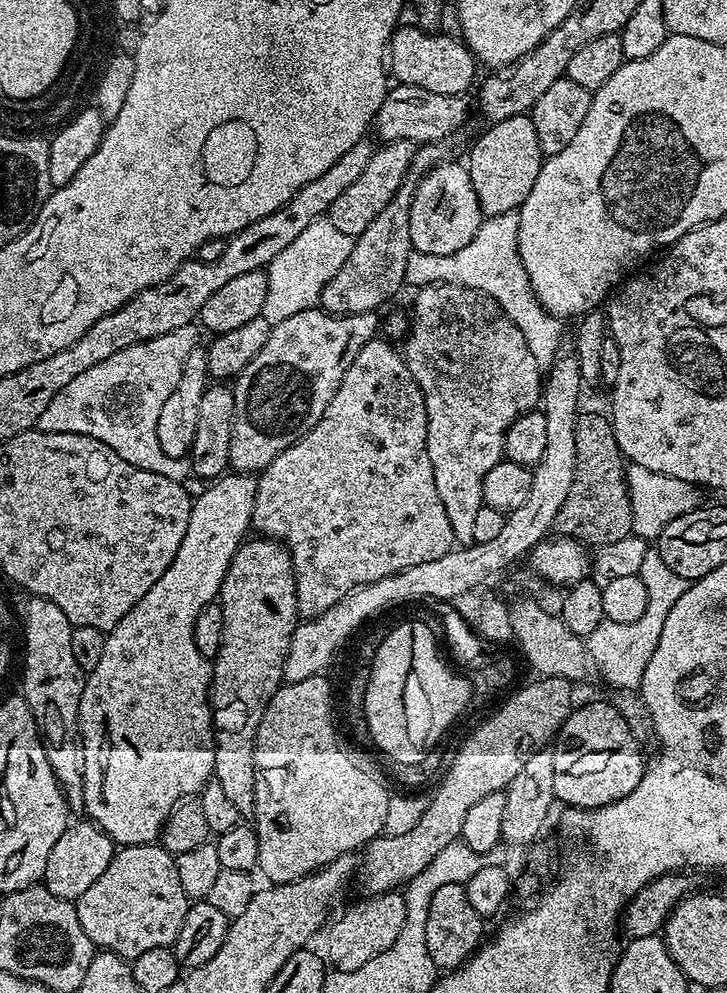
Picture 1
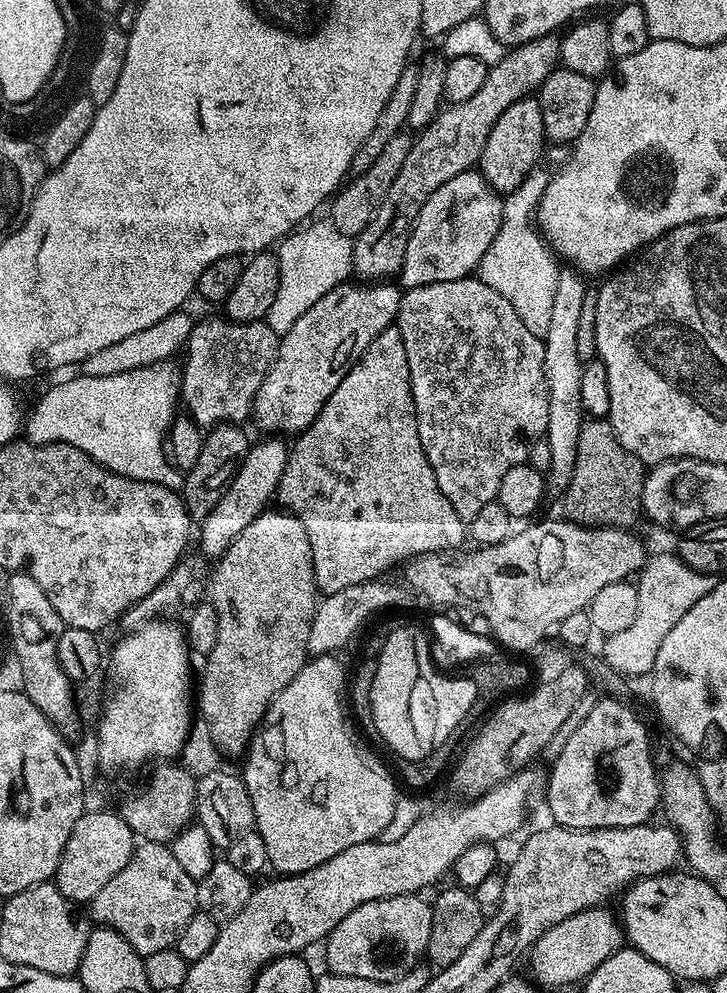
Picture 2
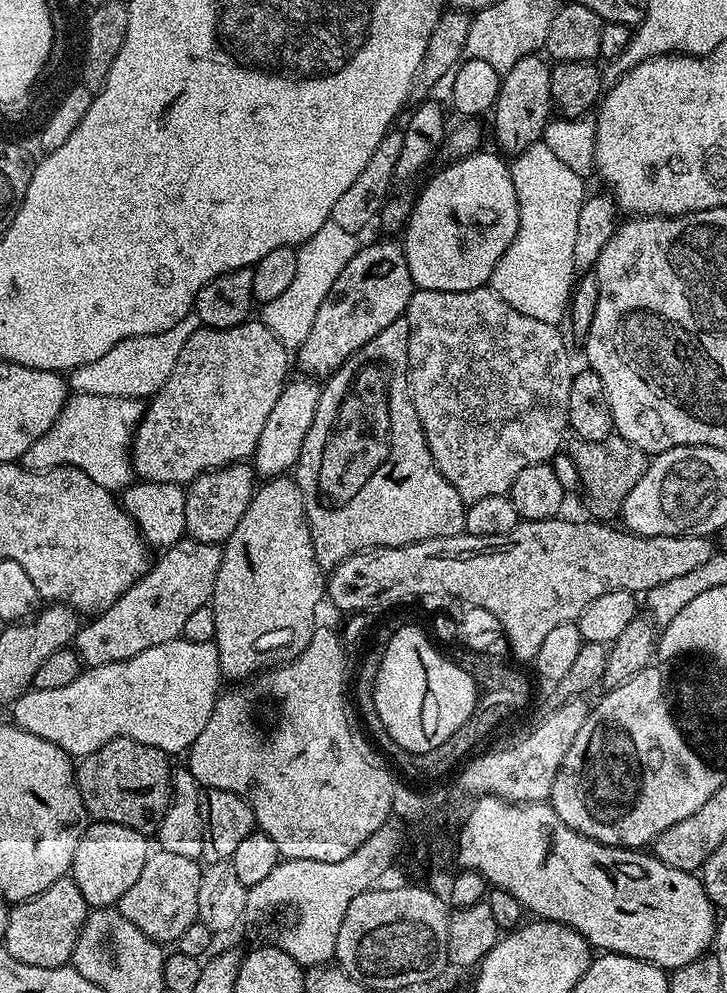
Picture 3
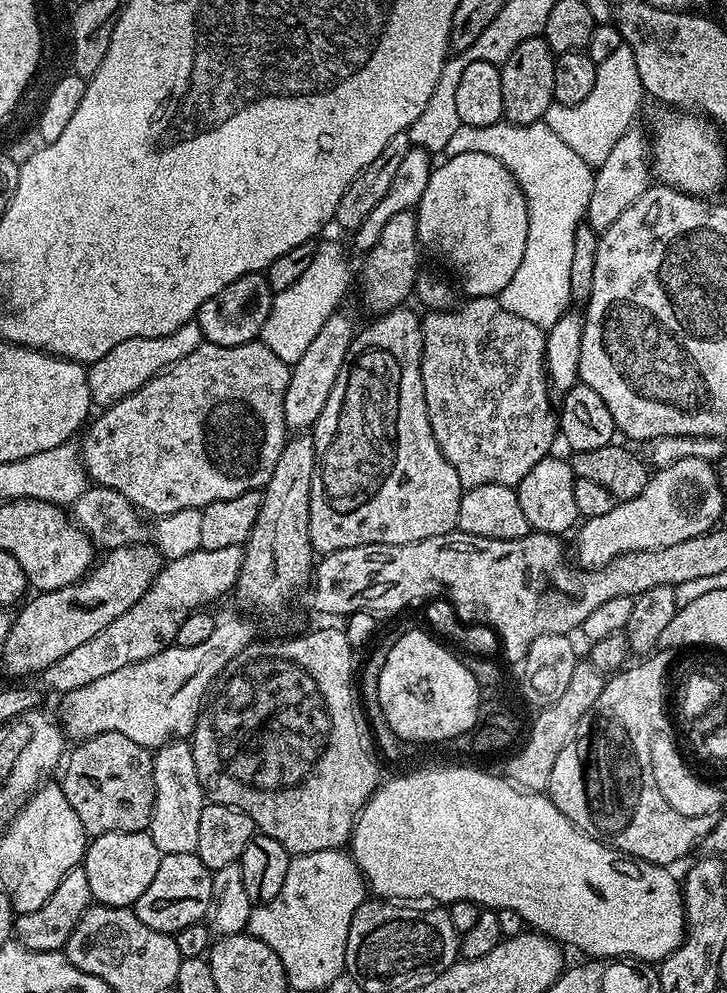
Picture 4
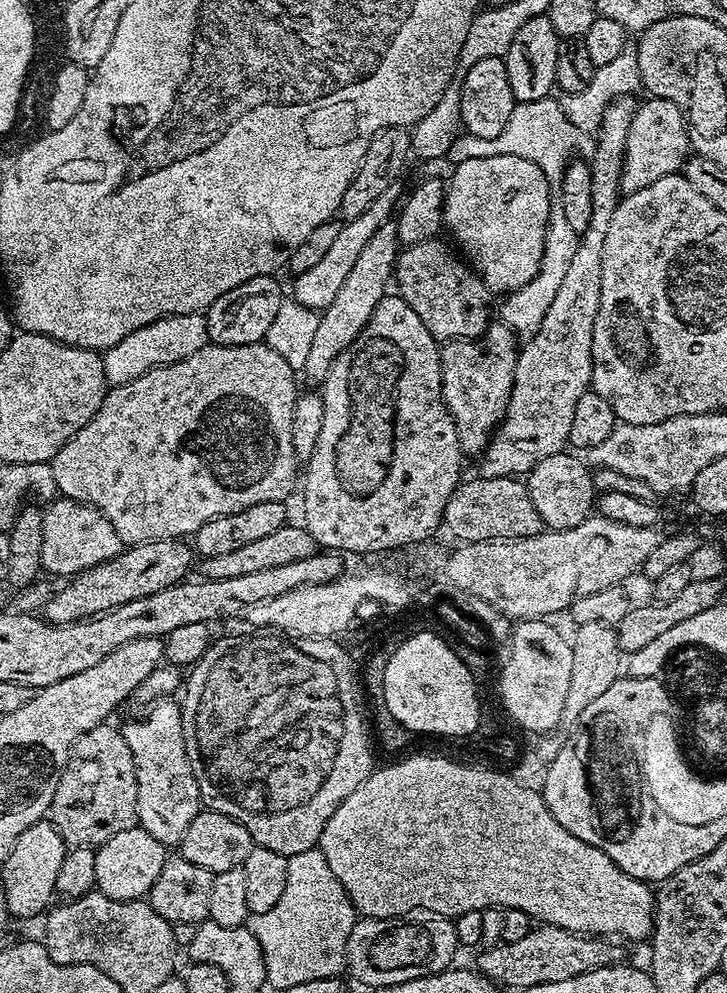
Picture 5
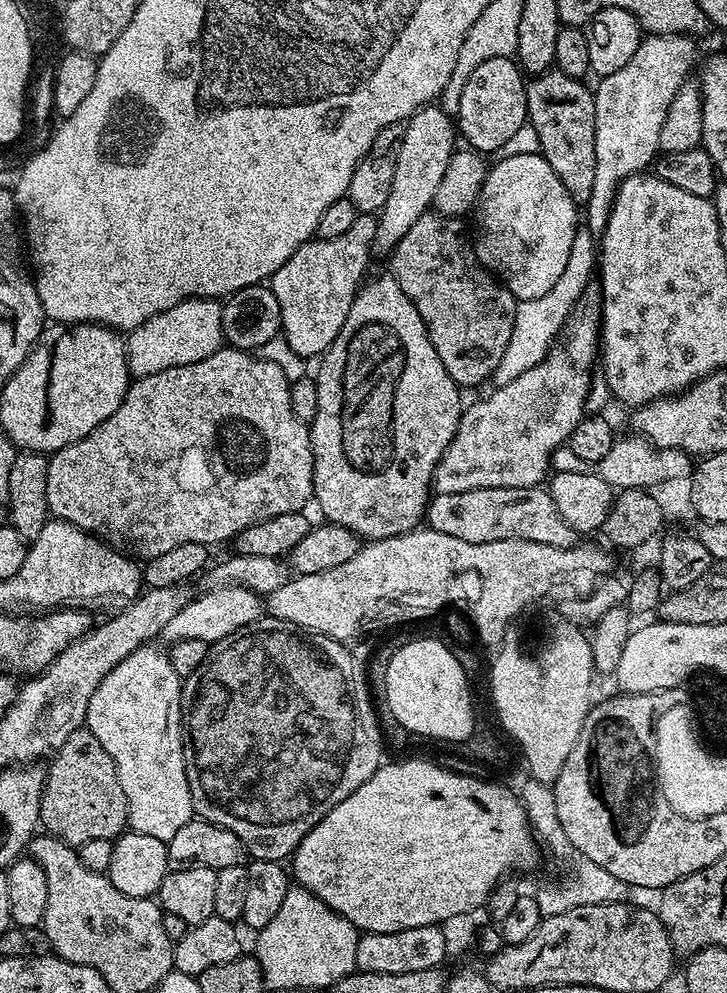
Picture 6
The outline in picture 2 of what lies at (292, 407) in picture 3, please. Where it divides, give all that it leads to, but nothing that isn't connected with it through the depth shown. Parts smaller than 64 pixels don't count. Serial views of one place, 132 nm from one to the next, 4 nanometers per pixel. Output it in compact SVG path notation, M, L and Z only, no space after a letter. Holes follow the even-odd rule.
M280 438L260 439L264 440L258 441L257 444L255 441L249 447L243 466L228 483L228 489L222 494L222 498L218 498L214 510L210 510L210 514L204 517L199 525L200 548L205 552L205 557L221 556L230 546L230 542L234 542L234 538L238 538L238 534L246 530L246 526L250 526L250 522L254 522L254 518L258 518L260 513L265 511L267 504L264 503L275 497L278 482L282 480L282 470L286 470L289 445L283 444L280 441L283 439Z

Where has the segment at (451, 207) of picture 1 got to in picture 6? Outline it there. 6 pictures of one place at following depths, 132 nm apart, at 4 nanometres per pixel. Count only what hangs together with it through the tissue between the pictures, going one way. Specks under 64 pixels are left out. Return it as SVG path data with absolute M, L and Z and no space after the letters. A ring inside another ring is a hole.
M535 152L504 154L497 164L488 169L474 216L480 219L480 241L475 241L476 257L480 263L509 288L517 302L530 298L542 298L558 282L566 262L570 262L570 246L574 246L574 234L578 227L578 205L562 186L558 174L550 170L550 162Z

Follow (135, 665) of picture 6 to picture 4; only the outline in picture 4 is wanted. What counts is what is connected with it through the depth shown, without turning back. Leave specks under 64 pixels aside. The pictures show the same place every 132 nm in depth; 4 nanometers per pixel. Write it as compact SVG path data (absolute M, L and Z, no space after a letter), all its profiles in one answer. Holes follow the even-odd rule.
M173 738L155 749L154 762L154 806L150 835L154 846L166 856L190 854L198 846L198 822L206 803L204 787L198 782L198 766L194 766L192 745L187 739Z

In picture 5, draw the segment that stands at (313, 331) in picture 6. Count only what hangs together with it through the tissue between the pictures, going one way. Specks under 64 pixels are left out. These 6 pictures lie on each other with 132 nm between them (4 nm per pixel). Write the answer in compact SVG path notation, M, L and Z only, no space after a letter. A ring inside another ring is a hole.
M399 183L386 186L385 192L378 194L378 198L374 198L374 202L370 202L370 207L364 213L358 214L358 218L347 221L341 227L338 239L330 245L330 251L310 270L306 270L301 276L295 277L296 292L294 292L294 298L299 304L304 304L308 308L323 310L326 306L330 306L330 302L334 302L334 297L338 295L338 289L342 287L342 282L346 282L350 269L354 267L354 261L362 255L366 242L370 242L370 238L376 233L378 226L387 224L393 219L402 200L400 187Z

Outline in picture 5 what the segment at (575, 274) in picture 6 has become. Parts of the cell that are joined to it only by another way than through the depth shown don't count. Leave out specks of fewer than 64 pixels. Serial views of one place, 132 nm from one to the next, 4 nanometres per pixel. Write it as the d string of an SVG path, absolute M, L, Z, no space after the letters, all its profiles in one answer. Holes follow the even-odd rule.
M553 210L546 226L546 242L538 274L534 274L534 278L530 278L530 282L517 292L507 293L501 299L504 300L501 304L499 301L499 323L506 325L521 341L527 342L530 338L534 338L534 334L538 334L538 326L542 326L542 318L546 318L546 310L550 310L550 302L554 302L554 297L565 278L566 269L570 267L570 262L574 258L577 239L578 233L570 230L564 215L559 210Z

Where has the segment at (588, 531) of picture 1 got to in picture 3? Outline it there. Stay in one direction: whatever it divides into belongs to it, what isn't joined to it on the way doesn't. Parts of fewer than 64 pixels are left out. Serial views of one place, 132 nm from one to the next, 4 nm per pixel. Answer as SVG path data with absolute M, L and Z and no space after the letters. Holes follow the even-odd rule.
M610 435L598 442L577 439L576 445L570 448L570 455L574 466L578 470L582 495L588 499L588 508L593 512L595 519L608 522L620 516L622 506L626 502L626 494L638 486L638 478L648 468L649 457L638 446L626 442L618 435Z

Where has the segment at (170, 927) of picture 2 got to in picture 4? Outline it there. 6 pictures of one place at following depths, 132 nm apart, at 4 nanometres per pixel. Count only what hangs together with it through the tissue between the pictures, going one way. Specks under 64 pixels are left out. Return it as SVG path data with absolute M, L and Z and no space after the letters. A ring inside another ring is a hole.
M195 852L161 855L154 879L151 880L150 886L146 886L142 898L136 900L136 916L142 918L142 922L146 922L150 930L169 934L175 934L191 924L201 923L207 917L210 906L212 873L213 869L207 868Z

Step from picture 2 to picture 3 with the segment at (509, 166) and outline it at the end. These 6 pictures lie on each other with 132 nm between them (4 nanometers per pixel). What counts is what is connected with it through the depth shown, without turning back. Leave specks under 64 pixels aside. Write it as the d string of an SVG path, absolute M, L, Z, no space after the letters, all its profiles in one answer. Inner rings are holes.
M540 54L522 58L522 62L514 62L511 70L503 73L494 109L496 140L500 143L501 153L525 152L530 145L541 143L544 127L554 112L550 90L551 73L549 61Z

